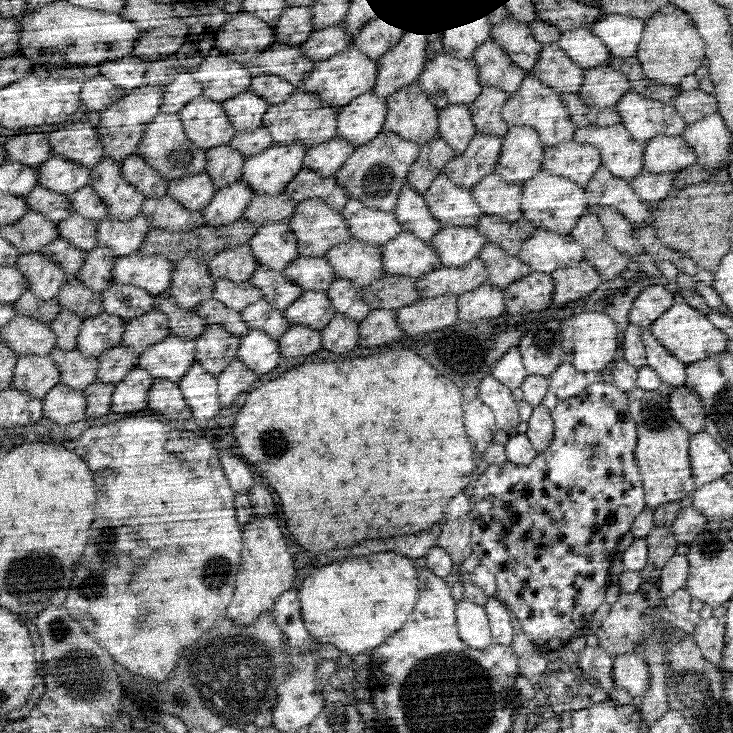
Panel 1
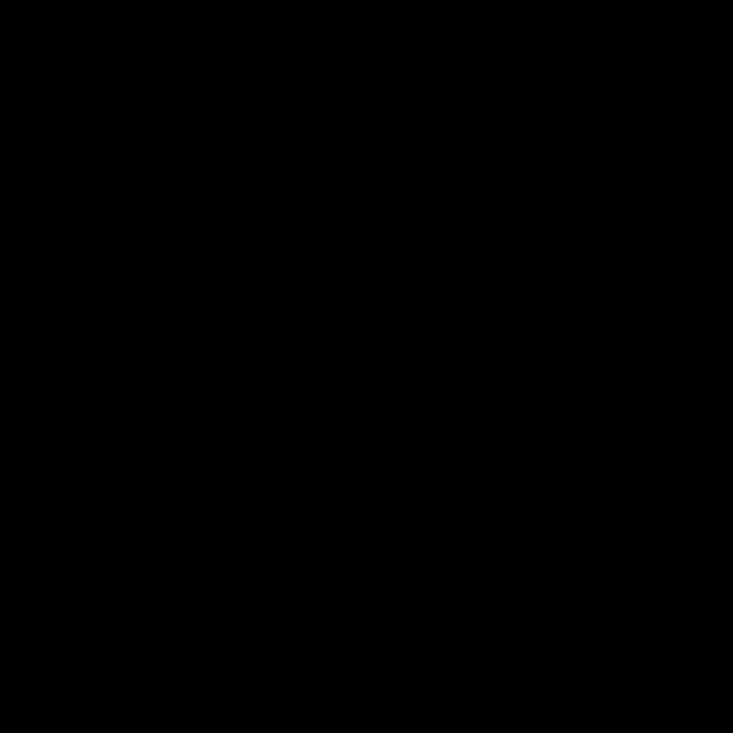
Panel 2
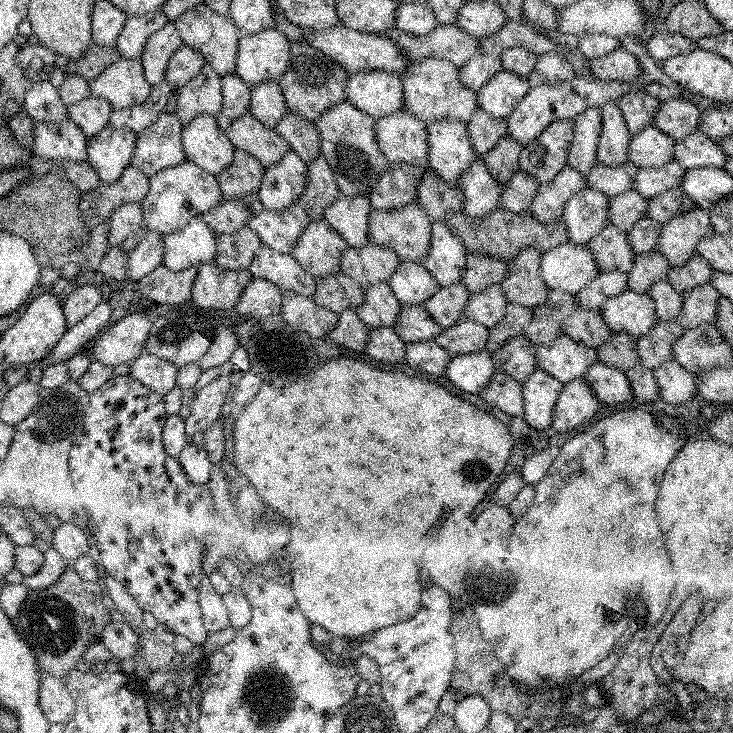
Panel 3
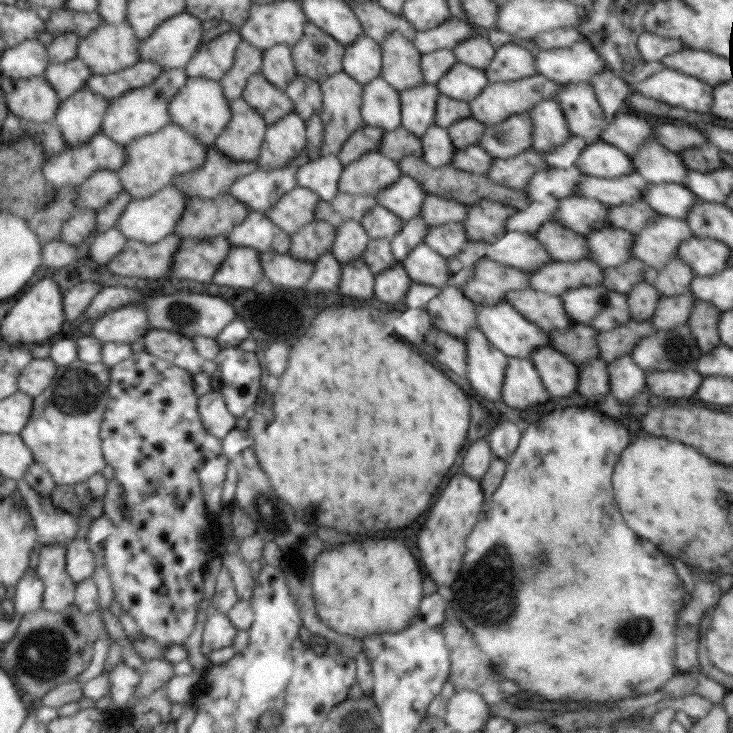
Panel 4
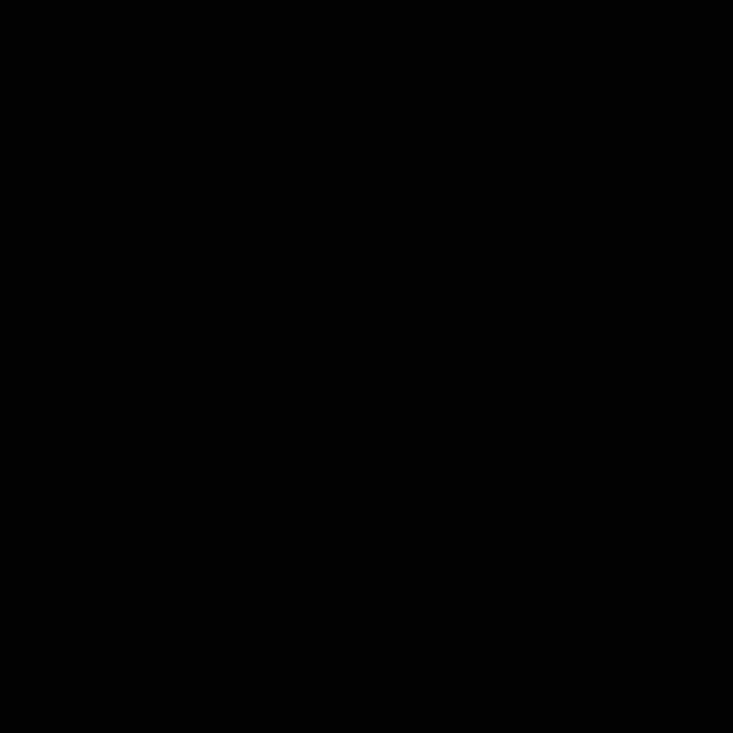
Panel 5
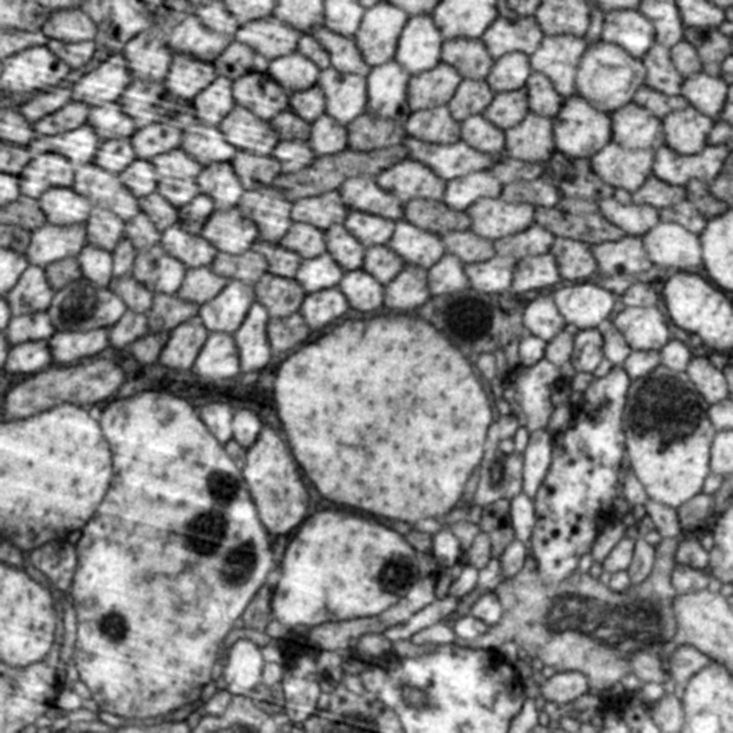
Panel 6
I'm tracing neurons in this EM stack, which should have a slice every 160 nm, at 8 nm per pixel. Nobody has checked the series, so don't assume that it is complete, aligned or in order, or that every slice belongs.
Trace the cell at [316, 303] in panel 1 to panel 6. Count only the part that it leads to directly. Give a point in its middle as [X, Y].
[381, 263]

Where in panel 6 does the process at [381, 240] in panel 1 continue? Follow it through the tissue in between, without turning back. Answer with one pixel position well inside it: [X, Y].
[461, 194]

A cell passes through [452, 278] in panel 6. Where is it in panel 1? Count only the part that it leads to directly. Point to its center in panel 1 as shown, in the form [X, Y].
[379, 328]

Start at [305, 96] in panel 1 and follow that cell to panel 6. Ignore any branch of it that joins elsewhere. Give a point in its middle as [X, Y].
[377, 37]

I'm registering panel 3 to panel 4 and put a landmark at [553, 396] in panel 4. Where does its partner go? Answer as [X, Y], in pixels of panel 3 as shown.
[595, 402]

